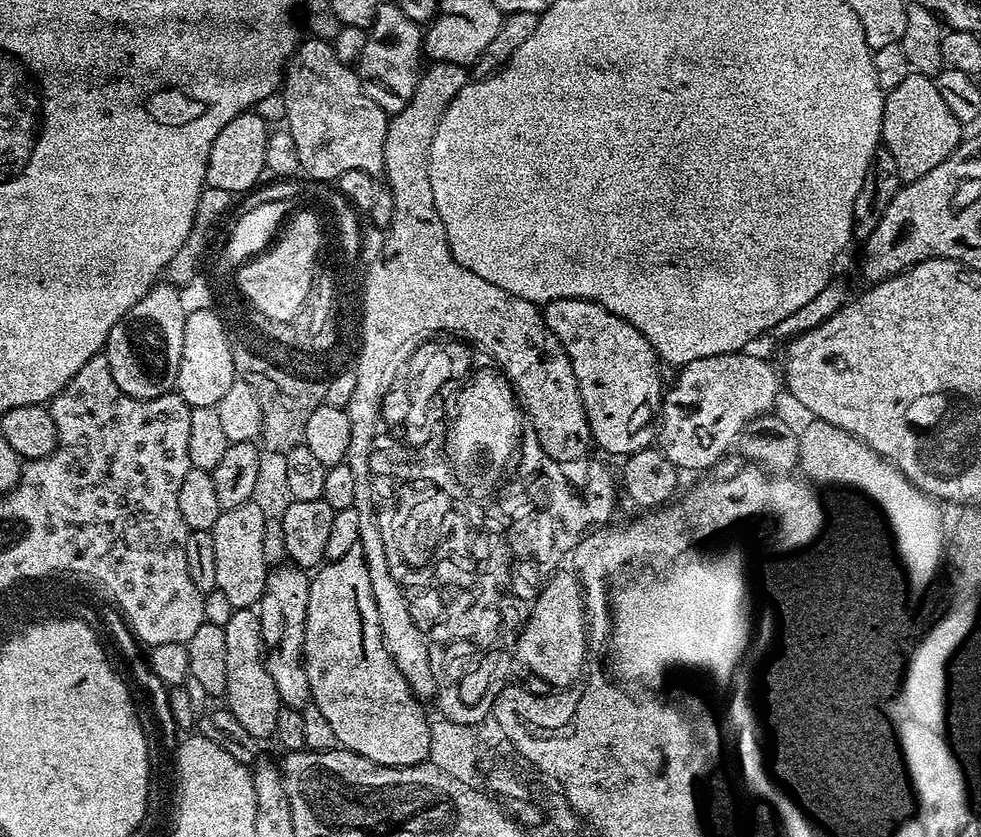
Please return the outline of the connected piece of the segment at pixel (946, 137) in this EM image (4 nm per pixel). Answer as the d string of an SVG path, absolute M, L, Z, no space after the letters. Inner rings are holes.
M911 71L907 78L898 82L898 86L885 95L880 138L883 147L894 154L901 181L922 178L930 174L934 166L946 162L950 153L960 145L960 131L960 120L950 114L950 106L946 106L942 94L938 94L938 86L931 76Z

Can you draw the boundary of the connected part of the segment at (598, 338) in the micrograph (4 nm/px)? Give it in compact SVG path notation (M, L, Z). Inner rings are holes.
M558 298L549 300L542 311L546 326L560 339L574 366L595 447L620 458L649 447L662 403L662 364L650 342L630 322L593 300Z

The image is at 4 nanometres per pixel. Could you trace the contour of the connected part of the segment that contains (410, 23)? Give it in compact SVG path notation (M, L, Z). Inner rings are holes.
M384 2L376 11L376 17L372 19L371 28L367 29L367 35L368 41L358 61L358 75L364 87L364 92L370 98L374 98L374 102L378 102L378 106L384 112L398 113L404 109L406 102L410 102L410 98L414 98L414 90L420 81L422 71L422 63L420 64L420 56L422 57L421 25L417 24L415 20L411 20L398 6L394 6L390 2Z

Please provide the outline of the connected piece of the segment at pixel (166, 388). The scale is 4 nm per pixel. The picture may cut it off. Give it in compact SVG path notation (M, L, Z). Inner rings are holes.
M157 282L110 330L103 356L108 359L114 382L130 398L153 400L169 395L176 387L178 366L182 362L182 338L186 334L189 309L184 308L181 289L175 284Z

